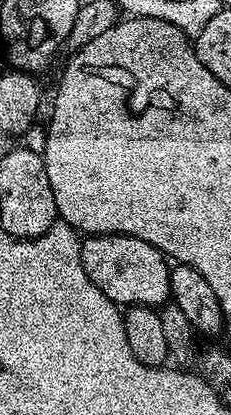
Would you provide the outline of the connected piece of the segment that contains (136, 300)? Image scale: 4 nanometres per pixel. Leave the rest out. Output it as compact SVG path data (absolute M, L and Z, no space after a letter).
M109 234L87 236L81 246L81 262L93 282L111 301L120 306L166 305L171 299L171 269L168 257L141 238Z

